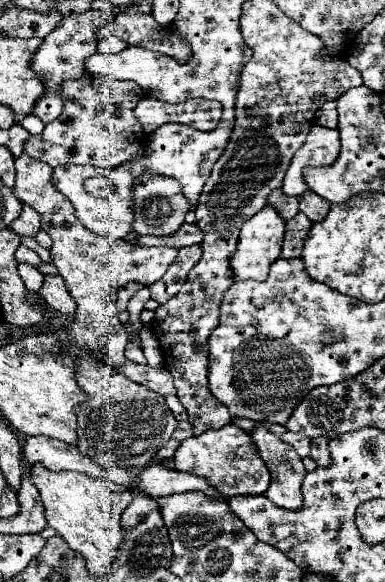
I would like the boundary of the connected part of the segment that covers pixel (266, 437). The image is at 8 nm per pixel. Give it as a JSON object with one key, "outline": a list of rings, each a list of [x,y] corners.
{"outline":[[[258,424],[254,426],[254,430],[250,430],[250,436],[260,452],[260,458],[264,460],[264,464],[268,466],[270,470],[270,476],[272,476],[272,482],[270,482],[270,488],[266,490],[266,498],[270,498],[274,504],[282,506],[282,508],[288,508],[288,510],[298,510],[302,508],[302,492],[300,492],[300,484],[304,480],[304,474],[306,474],[306,468],[302,464],[302,458],[296,454],[296,450],[282,442],[276,434],[272,434],[268,430],[266,424]]]}

